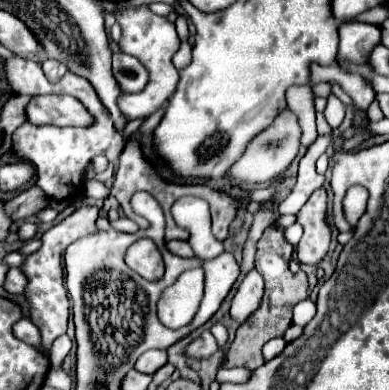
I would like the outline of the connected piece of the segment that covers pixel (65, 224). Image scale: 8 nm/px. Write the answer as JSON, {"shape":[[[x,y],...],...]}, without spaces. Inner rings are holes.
{"shape":[[[95,205],[75,207],[75,211],[69,217],[65,217],[63,221],[59,221],[57,225],[53,225],[49,231],[43,233],[41,249],[35,251],[33,255],[29,255],[27,263],[23,265],[23,271],[29,279],[25,295],[31,303],[31,321],[41,329],[43,345],[47,349],[59,335],[63,335],[67,331],[67,319],[69,319],[69,297],[67,297],[67,289],[63,285],[61,255],[73,241],[77,241],[85,235],[97,233],[97,217],[99,217],[99,207],[95,207]]]}

